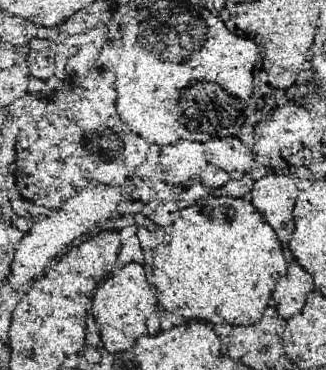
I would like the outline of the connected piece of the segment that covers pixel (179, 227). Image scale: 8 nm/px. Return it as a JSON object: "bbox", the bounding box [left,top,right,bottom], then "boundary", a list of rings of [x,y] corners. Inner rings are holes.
{"bbox":[151,195,287,325],"boundary":[[[207,195],[188,205],[173,219],[151,259],[151,279],[157,303],[184,323],[196,319],[208,325],[251,325],[259,321],[277,281],[287,271],[287,263],[281,255],[281,235],[273,232],[245,199]]]}

